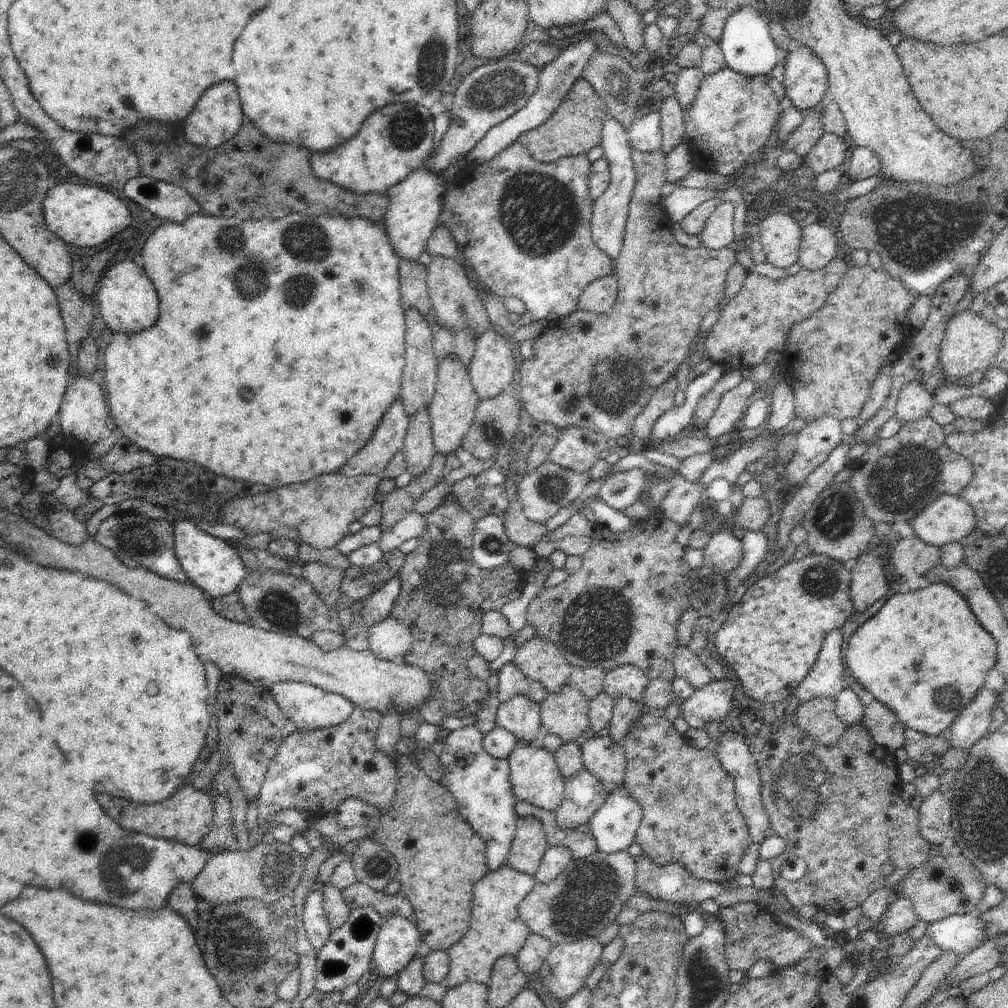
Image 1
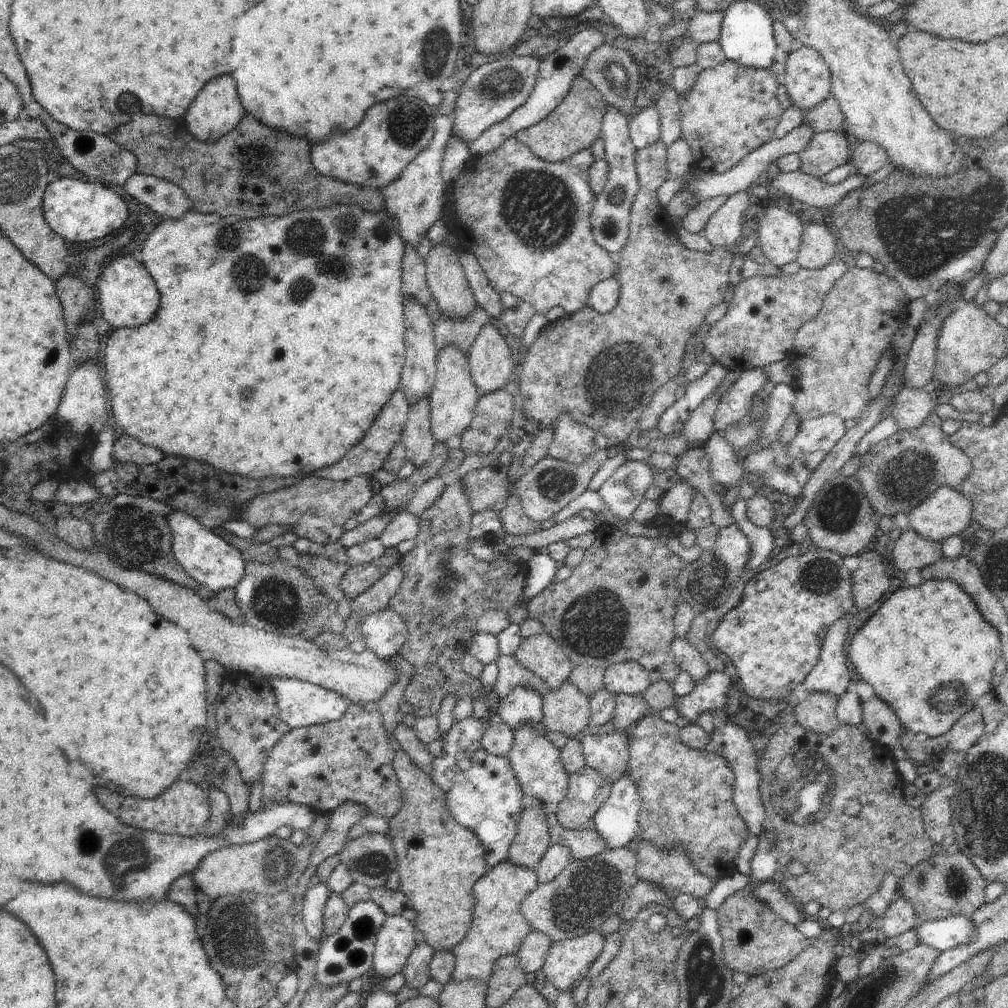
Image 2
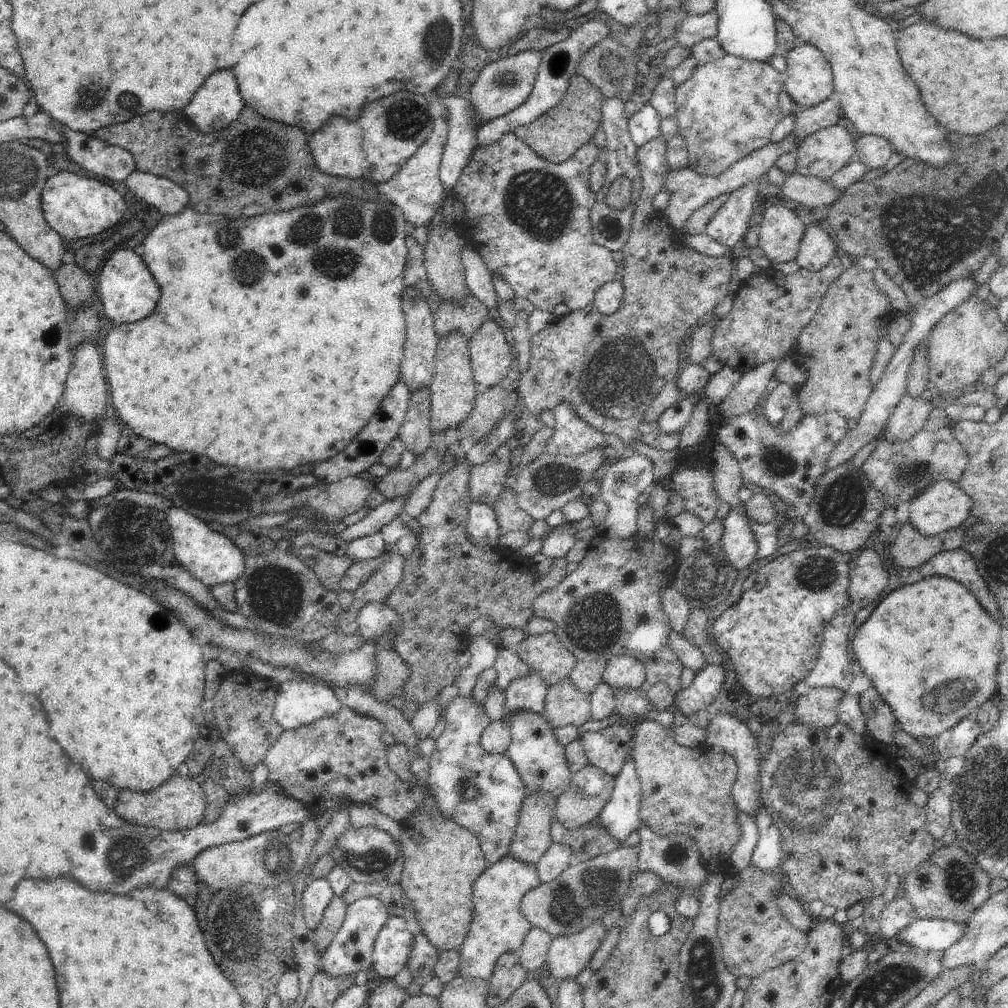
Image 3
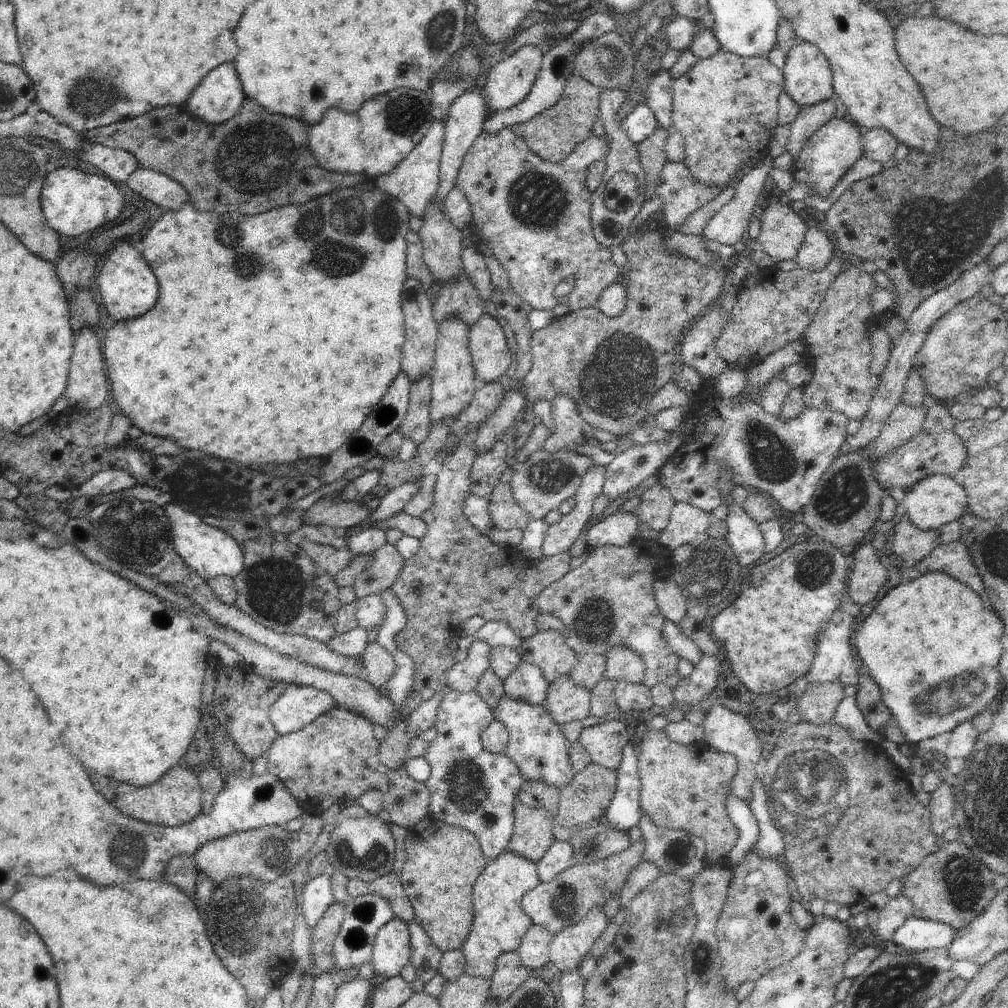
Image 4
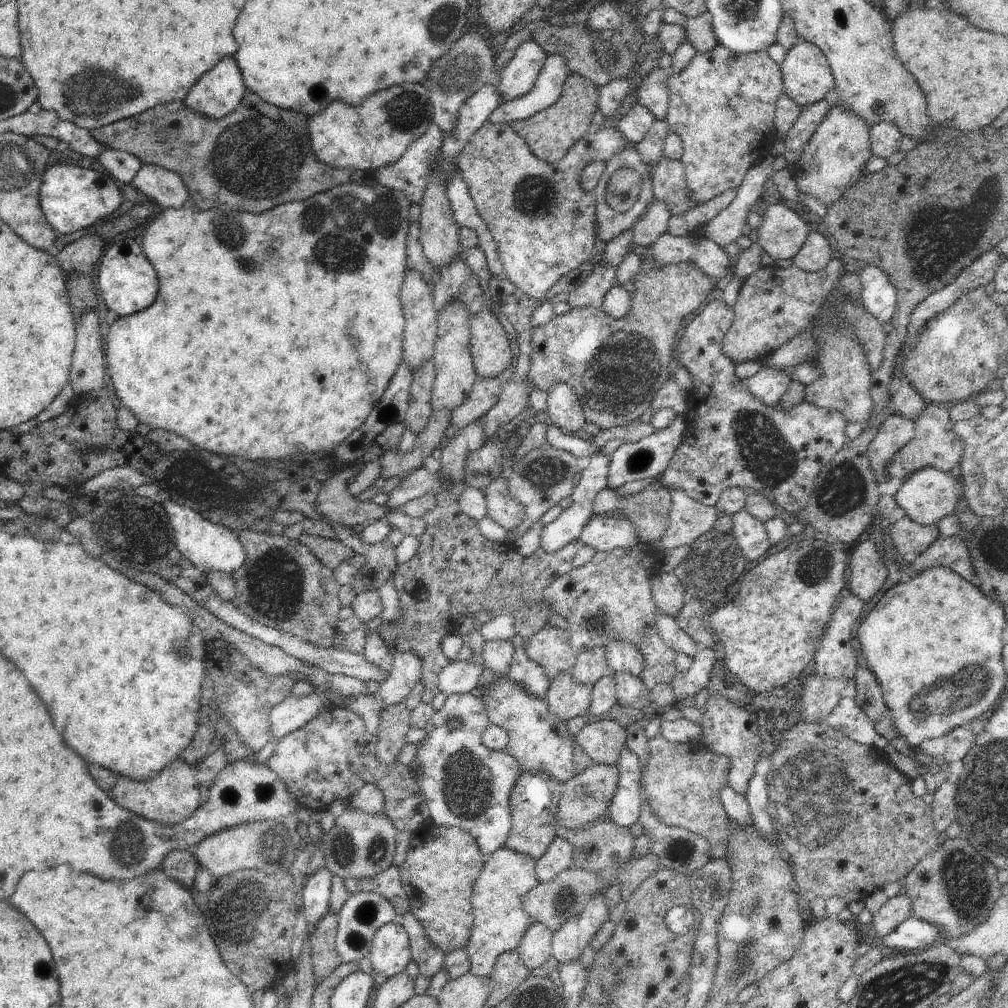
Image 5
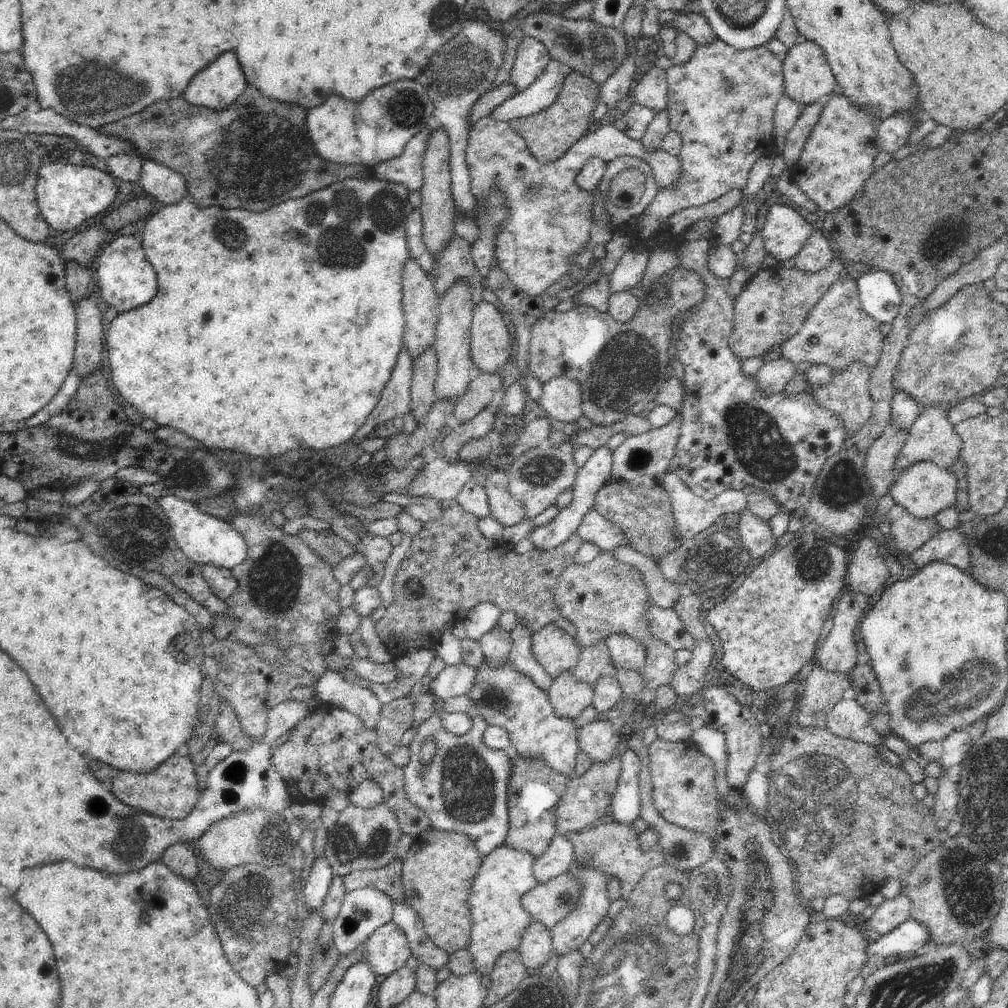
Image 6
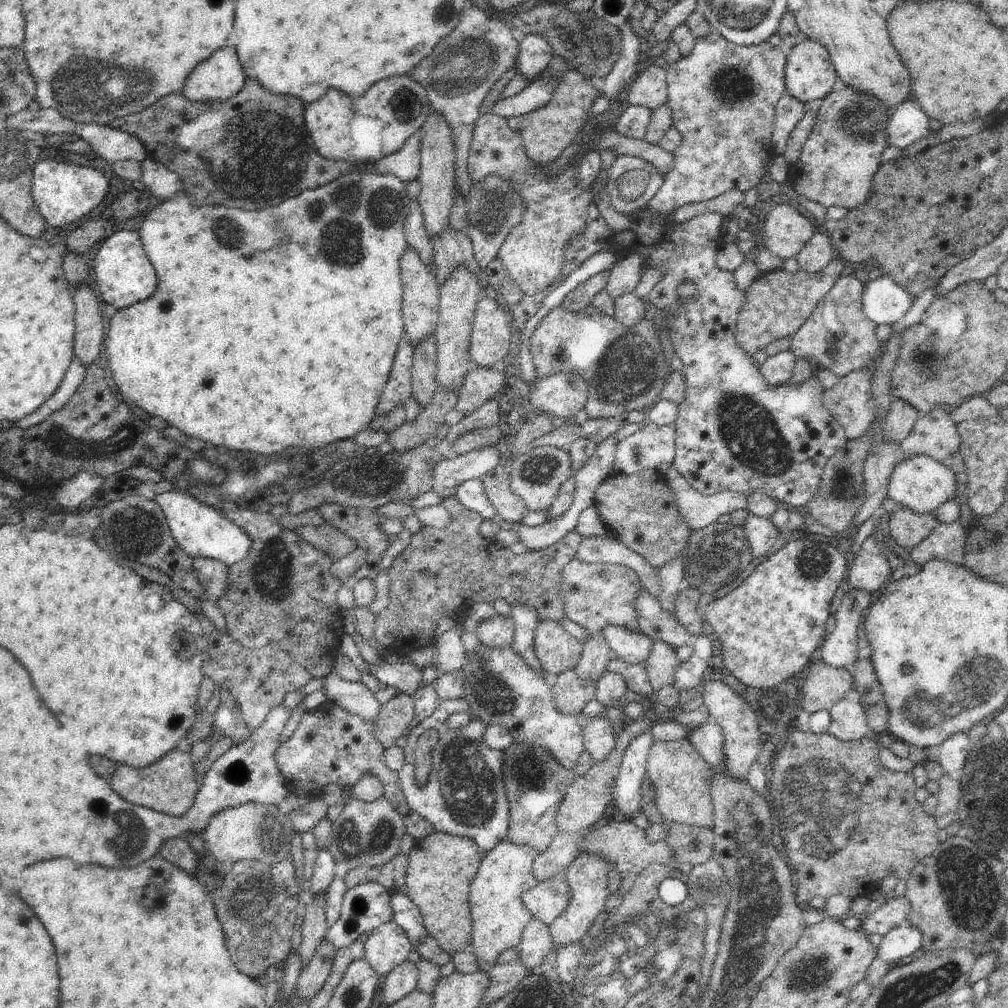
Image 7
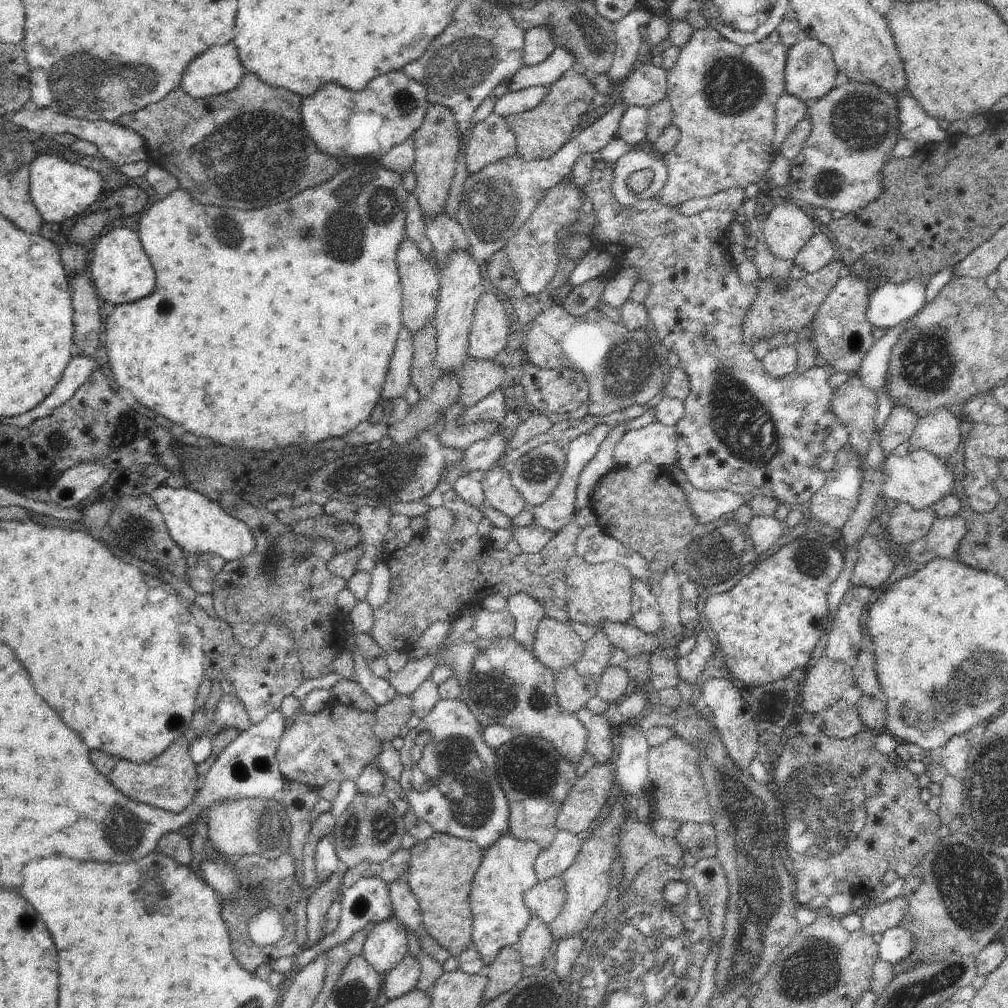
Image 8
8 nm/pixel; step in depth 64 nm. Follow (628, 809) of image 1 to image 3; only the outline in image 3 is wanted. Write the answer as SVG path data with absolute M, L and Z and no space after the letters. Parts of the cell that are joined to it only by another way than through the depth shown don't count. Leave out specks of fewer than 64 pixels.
M629 750L628 760L615 778L612 797L595 823L608 830L618 841L624 841L642 824L640 802L641 783Z

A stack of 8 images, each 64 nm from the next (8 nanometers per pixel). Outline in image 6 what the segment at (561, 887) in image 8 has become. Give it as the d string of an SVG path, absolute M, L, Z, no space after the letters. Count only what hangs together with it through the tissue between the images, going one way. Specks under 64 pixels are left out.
M570 871L563 872L545 883L538 883L522 896L522 906L534 920L543 922L552 930L562 918L566 918L580 902L582 886Z

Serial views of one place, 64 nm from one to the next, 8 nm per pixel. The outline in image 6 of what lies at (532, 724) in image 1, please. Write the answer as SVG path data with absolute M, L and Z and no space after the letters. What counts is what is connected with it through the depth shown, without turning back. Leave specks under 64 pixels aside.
M517 626L510 634L513 640L512 650L510 651L510 659L514 670L530 676L534 680L534 684L540 687L540 690L547 690L552 684L553 678L545 671L532 654L530 642L533 634L526 626Z

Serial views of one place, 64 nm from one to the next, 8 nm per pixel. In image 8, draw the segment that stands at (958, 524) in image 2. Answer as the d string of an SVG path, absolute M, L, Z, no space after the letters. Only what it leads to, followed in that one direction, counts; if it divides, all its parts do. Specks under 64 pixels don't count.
M922 449L916 452L906 452L898 456L896 452L886 460L886 482L884 483L884 497L899 503L906 503L914 510L924 510L948 494L954 492L953 470L942 459L936 458L930 450Z

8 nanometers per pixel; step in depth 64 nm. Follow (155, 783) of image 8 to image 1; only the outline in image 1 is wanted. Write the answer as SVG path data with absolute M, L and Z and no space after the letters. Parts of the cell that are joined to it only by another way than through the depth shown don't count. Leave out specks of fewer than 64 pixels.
M192 785L178 788L170 798L156 804L140 804L128 802L124 812L120 814L118 826L130 832L138 832L152 838L163 838L166 841L182 842L186 846L198 846L212 830L214 818L214 804L212 794L197 790Z

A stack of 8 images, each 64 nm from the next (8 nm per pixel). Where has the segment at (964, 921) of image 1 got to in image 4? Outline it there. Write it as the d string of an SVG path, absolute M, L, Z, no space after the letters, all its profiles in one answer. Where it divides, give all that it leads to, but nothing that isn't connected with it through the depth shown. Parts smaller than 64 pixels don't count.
M911 917L896 930L884 948L898 948L900 951L918 953L929 949L949 948L956 931L939 921Z

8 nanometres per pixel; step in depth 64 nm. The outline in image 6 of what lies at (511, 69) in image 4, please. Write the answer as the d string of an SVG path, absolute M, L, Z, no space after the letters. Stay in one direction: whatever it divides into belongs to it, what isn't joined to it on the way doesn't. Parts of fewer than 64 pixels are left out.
M524 37L517 49L517 56L510 79L506 83L513 83L517 93L529 88L545 71L553 57L548 53L544 44L533 37Z

